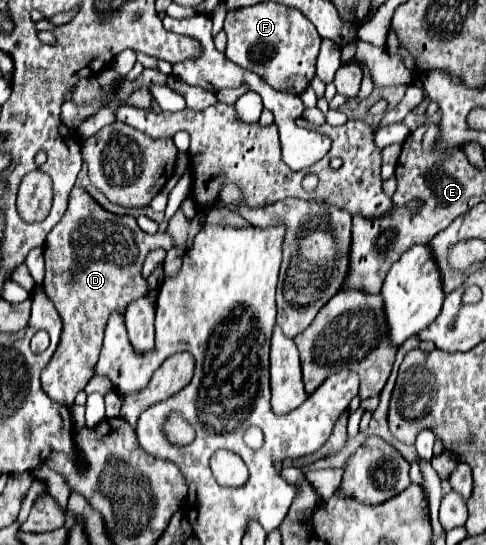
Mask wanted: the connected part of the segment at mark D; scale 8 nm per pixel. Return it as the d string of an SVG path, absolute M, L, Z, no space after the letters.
M73 187L69 195L69 207L63 215L63 219L51 229L45 241L45 281L43 291L53 301L55 309L61 315L63 321L63 333L61 341L57 345L57 351L53 353L49 365L41 371L41 389L55 401L63 403L65 407L71 407L75 401L75 395L85 389L89 379L95 375L95 365L99 359L101 343L103 343L103 331L107 325L107 319L113 311L125 311L125 307L149 293L147 279L141 275L143 261L149 251L163 249L169 251L173 247L173 237L167 231L157 231L155 235L145 235L137 227L137 221L129 215L119 217L109 211L105 211L85 189Z

